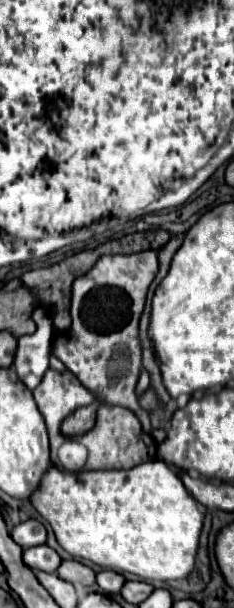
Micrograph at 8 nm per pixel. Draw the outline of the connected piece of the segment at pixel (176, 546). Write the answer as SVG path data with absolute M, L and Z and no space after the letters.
M146 461L132 469L82 471L80 475L50 465L34 489L30 503L50 523L56 541L72 557L88 559L118 573L134 573L144 581L184 579L194 569L204 513L186 491L176 471L164 461Z

